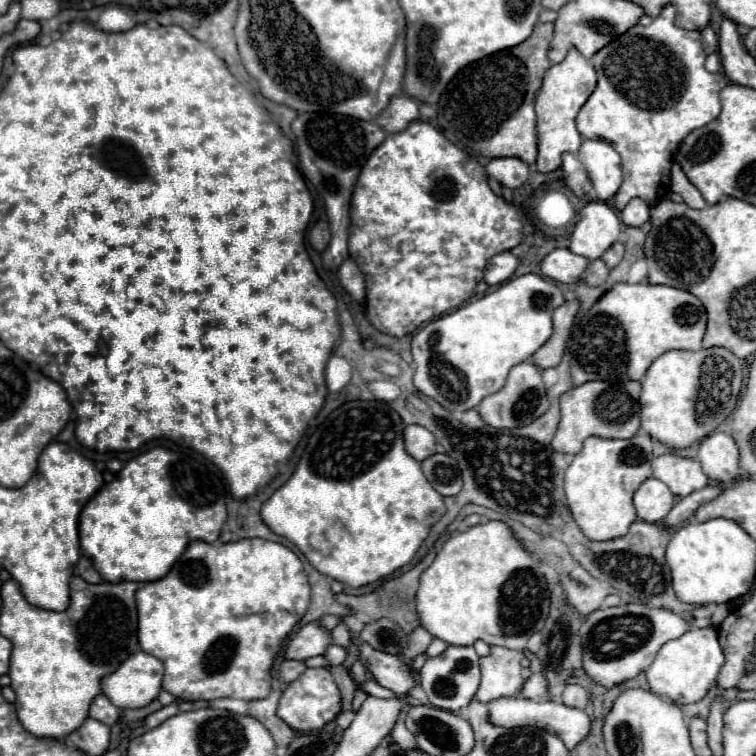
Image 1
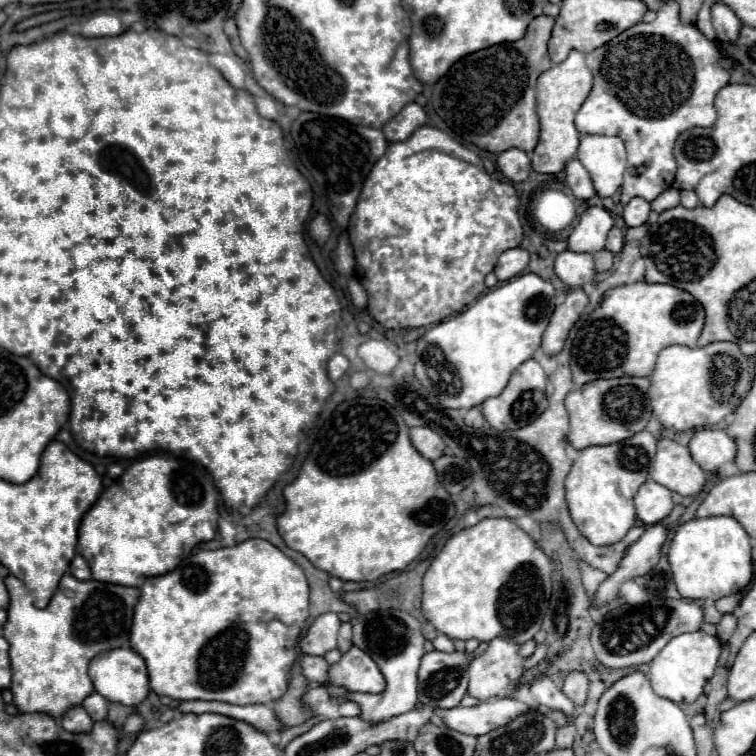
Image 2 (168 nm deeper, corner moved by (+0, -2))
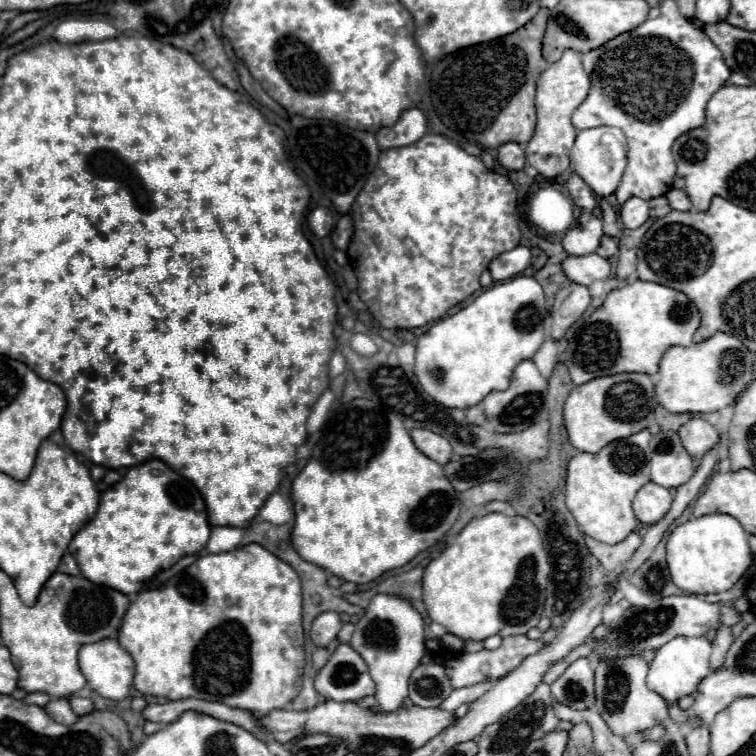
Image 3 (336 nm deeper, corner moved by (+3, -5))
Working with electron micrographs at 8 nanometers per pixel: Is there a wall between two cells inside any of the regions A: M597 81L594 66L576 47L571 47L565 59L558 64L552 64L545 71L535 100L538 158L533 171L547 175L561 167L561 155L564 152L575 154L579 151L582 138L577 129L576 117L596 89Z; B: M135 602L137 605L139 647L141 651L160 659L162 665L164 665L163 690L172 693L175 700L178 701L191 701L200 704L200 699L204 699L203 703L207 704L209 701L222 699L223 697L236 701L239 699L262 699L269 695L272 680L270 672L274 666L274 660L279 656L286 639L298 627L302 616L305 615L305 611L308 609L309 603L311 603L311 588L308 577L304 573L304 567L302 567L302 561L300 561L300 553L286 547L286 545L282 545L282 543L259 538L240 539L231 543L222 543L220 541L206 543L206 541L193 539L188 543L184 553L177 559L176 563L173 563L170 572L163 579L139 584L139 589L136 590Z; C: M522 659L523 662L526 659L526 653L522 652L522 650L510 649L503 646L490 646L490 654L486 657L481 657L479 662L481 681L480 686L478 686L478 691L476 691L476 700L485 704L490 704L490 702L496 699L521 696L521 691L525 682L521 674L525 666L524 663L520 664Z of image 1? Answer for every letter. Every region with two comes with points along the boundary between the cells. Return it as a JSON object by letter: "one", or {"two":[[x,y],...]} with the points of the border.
{"A":"one","B":"one","C":"one"}

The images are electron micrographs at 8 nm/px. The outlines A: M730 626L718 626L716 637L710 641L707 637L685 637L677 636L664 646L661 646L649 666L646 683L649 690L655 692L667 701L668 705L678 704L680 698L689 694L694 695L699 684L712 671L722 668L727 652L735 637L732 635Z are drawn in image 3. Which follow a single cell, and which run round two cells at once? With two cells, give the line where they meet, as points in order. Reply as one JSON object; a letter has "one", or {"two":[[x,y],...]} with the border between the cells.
{"A":{"two":[[712,641],[709,656],[709,666],[712,670]]}}

